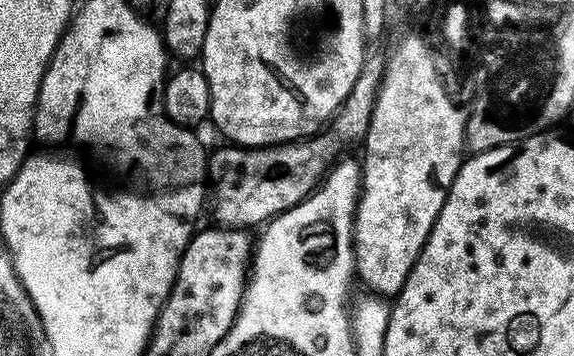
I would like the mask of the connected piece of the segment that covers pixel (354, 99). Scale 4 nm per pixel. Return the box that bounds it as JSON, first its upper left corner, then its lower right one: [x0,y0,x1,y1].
[206,57,385,230]

